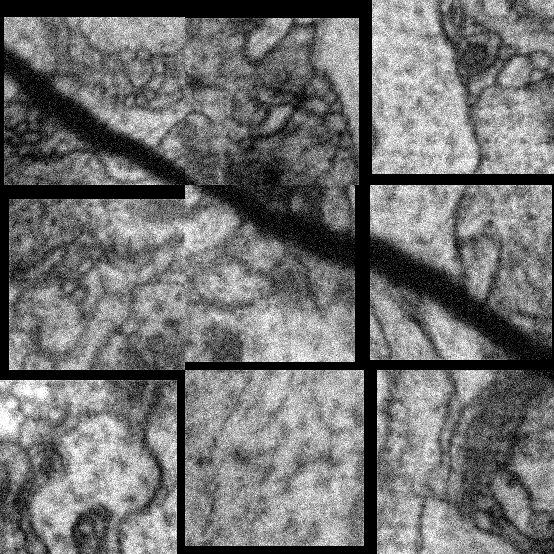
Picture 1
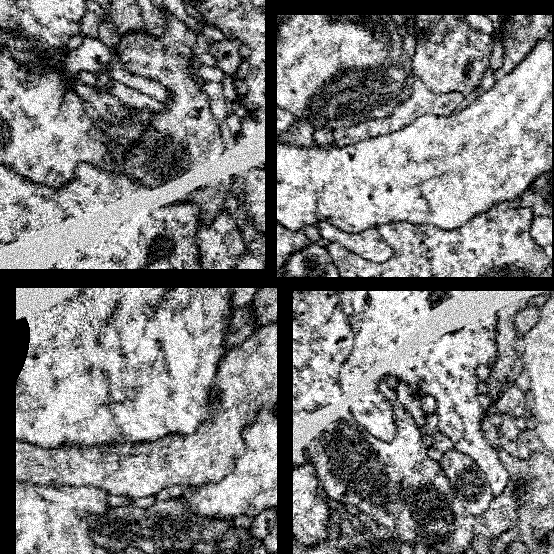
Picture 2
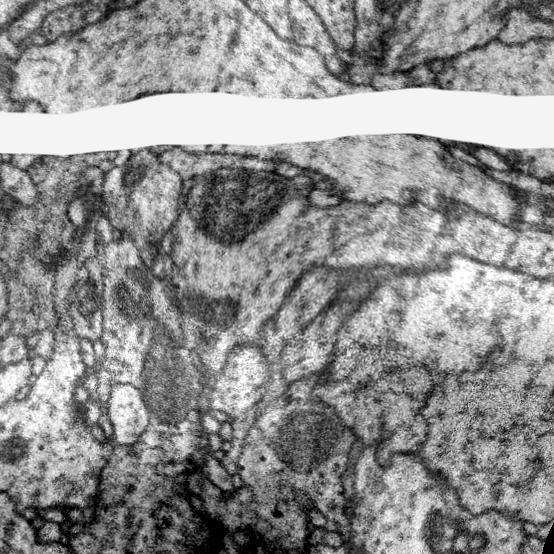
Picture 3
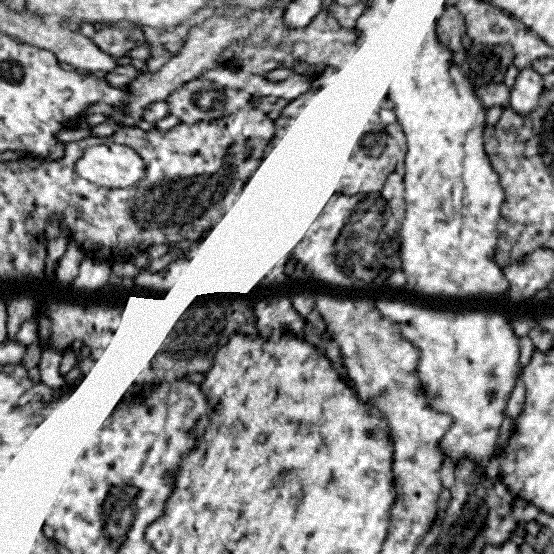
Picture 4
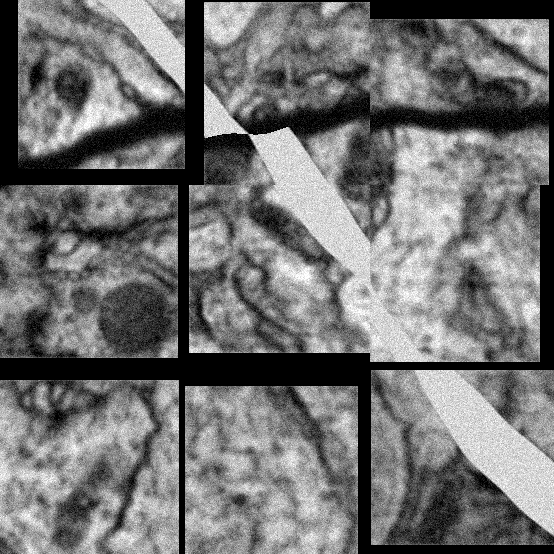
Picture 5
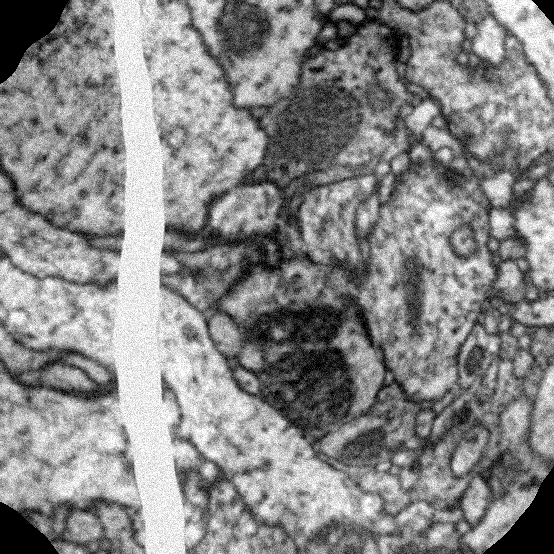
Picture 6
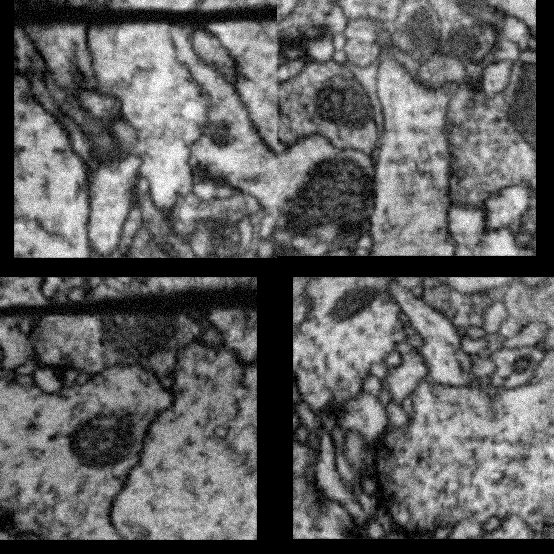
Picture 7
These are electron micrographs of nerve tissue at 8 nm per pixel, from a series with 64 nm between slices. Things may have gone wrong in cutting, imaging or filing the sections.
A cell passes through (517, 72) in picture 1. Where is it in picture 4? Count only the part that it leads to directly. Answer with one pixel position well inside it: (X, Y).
(525, 95)

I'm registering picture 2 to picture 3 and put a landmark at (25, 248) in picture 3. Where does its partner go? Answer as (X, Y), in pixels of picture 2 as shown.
(548, 490)

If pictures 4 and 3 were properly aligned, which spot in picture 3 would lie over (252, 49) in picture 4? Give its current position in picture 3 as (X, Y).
(45, 232)

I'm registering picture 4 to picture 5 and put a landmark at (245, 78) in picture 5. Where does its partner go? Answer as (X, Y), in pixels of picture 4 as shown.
(186, 60)

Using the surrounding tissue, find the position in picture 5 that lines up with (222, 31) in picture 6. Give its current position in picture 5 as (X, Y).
(109, 492)

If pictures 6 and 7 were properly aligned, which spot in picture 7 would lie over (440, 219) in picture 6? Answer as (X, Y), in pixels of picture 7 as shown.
(422, 476)

